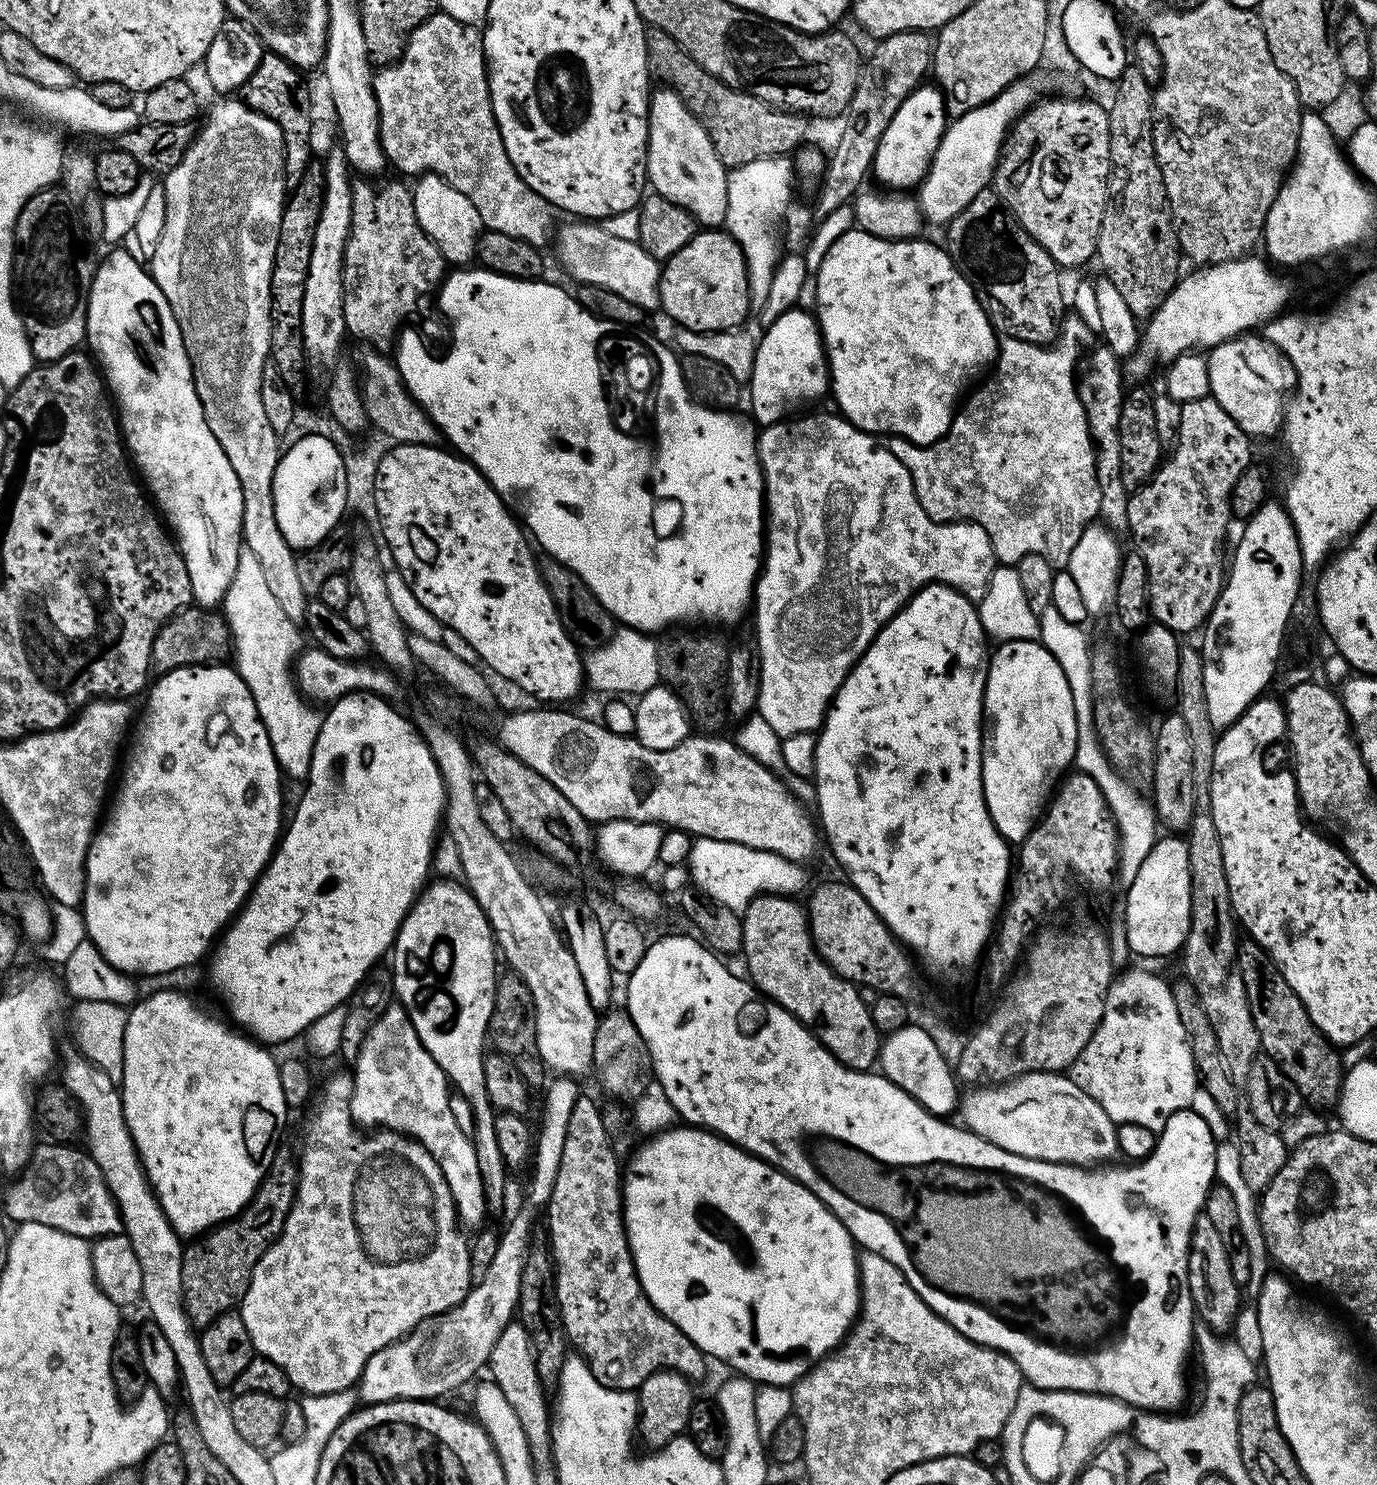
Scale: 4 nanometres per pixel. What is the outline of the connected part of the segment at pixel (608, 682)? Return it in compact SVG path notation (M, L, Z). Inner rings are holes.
M622 626L612 635L605 644L599 645L589 653L583 655L585 681L587 687L598 692L612 692L608 694L623 694L641 696L660 680L660 667L658 666L659 649L655 641L647 635L637 632L636 629Z

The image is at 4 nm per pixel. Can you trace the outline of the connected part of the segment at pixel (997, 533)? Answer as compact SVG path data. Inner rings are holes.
M1020 339L1016 344L1006 342L1012 352L1010 352L1010 354L1006 352L1006 358L1002 359L1006 360L1006 364L1008 364L1008 358L1012 358L1012 364L1014 364L1016 358L1018 358L1018 356L1016 356L1018 350L1022 350L1022 354L1024 354L1022 358L1024 358L1024 362L1026 362L1022 368L1028 368L1028 366L1030 366L1030 360L1032 360L1032 378L1034 378L1034 380L1040 380L1040 382L1050 382L1052 386L1042 386L1042 388L1052 388L1052 392L1054 392L1056 396L1060 396L1060 402L1064 402L1064 406L1052 406L1052 408L1050 408L1052 412L1046 412L1046 416L1038 414L1038 416L1032 418L1030 424L1028 424L1028 422L1026 422L1026 424L1018 424L1018 426L1014 426L1014 430L1008 428L1008 432L976 434L976 442L972 442L972 440L966 438L966 440L962 440L962 444L958 444L958 446L946 446L946 442L942 442L941 440L936 444L917 446L911 444L908 440L904 440L901 436L891 437L886 444L888 449L894 454L894 458L898 458L898 462L902 462L902 466L906 466L906 470L912 479L912 485L916 491L918 502L922 506L922 510L926 510L926 514L929 518L941 522L971 522L982 526L982 530L986 530L986 534L990 538L997 561L1004 566L1019 565L1018 562L1023 556L1032 555L1041 556L1042 559L1049 560L1054 566L1053 569L1063 569L1065 565L1067 565L1074 546L1078 546L1078 538L1082 538L1084 531L1086 531L1100 515L1099 503L1102 502L1102 495L1098 486L1098 478L1095 477L1096 454L1093 448L1093 438L1088 432L1087 414L1084 412L1085 404L1080 400L1080 394L1077 392L1078 380L1072 377L1072 367L1076 364L1076 344L1072 340L1062 340L1063 339L1055 346L1045 346L1040 342L1031 342L1023 339Z

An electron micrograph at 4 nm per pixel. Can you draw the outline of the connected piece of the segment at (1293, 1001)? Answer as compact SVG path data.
M1248 938L1239 945L1237 949L1238 970L1242 974L1243 984L1246 986L1249 1021L1251 1027L1255 1028L1260 1039L1260 1047L1263 1055L1269 1056L1282 1071L1283 1075L1304 1095L1304 1100L1309 1109L1325 1110L1324 1108L1335 1109L1340 1099L1340 1092L1343 1086L1346 1064L1340 1061L1337 1045L1320 1033L1309 1018L1308 1008L1301 999L1294 994L1293 988L1286 982L1278 970L1266 972L1263 958L1263 948L1255 940Z

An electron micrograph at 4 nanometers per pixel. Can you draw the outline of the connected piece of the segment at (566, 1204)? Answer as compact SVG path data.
M580 1110L569 1118L569 1128L566 1130L565 1146L562 1149L561 1165L558 1166L557 1178L554 1180L553 1194L547 1202L546 1212L548 1212L549 1240L547 1240L547 1243L550 1245L550 1255L554 1269L554 1295L556 1297L556 1304L560 1308L560 1317L564 1323L564 1332L568 1336L569 1345L587 1360L588 1368L594 1373L596 1378L601 1380L607 1388L618 1388L621 1390L639 1389L640 1383L646 1378L650 1378L650 1374L665 1370L680 1372L682 1375L687 1376L689 1380L699 1382L704 1376L704 1363L706 1363L704 1353L700 1351L698 1345L690 1342L690 1338L686 1338L686 1334L682 1334L682 1330L678 1330L678 1326L674 1326L674 1322L666 1319L666 1317L649 1302L647 1294L645 1294L640 1285L640 1279L636 1273L636 1264L632 1260L632 1251L628 1245L628 1235L624 1232L622 1164L617 1157L616 1151L612 1148L612 1143L606 1134L599 1111L582 1112L582 1110Z

